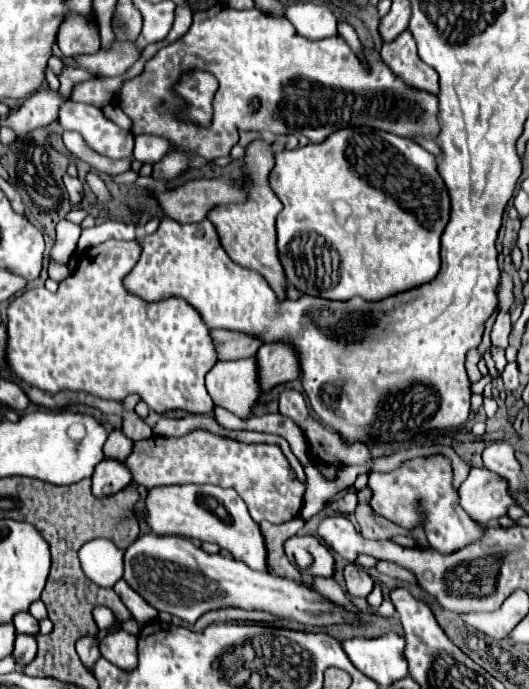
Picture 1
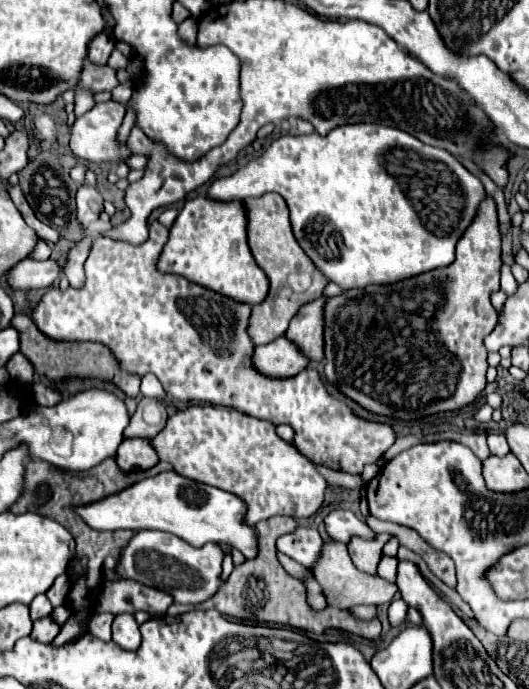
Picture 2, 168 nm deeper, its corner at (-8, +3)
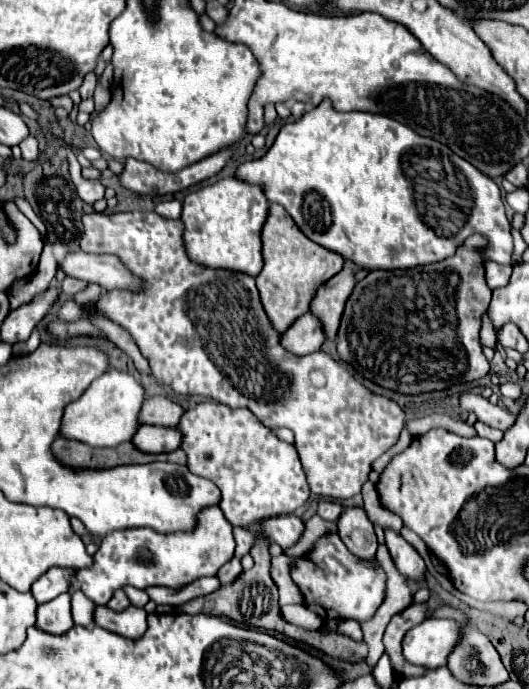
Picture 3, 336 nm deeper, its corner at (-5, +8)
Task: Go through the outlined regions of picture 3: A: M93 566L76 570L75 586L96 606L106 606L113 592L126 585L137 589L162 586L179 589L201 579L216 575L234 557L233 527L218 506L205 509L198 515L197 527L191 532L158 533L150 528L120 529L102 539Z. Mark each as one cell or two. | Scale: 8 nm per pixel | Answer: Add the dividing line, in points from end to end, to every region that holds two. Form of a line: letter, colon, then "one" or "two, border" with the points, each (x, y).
A: one

